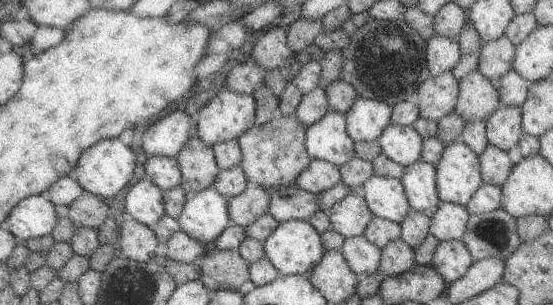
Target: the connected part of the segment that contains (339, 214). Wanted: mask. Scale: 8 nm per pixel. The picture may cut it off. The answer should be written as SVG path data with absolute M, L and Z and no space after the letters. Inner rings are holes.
M359 193L345 195L327 210L331 230L342 237L361 235L372 214Z

